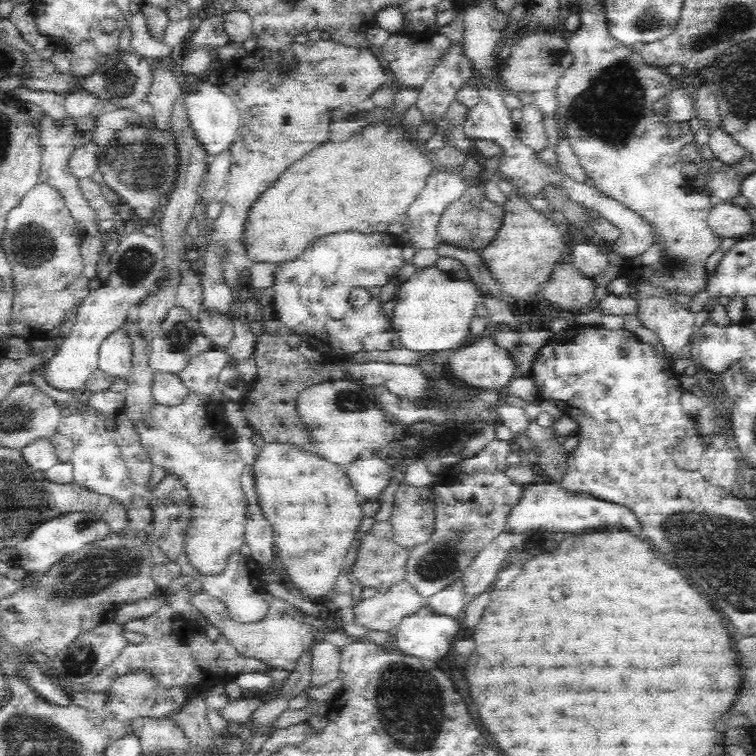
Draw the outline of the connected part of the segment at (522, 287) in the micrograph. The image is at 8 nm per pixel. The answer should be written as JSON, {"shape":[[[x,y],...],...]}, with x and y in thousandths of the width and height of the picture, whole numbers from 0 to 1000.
{"shape":[[[680,249],[665,272],[668,286],[663,304],[648,327],[635,331],[640,348],[655,370],[664,374],[673,398],[701,399],[716,390],[717,377],[728,370],[733,352],[751,340],[749,306],[735,299],[722,283],[709,280],[701,267]]]}

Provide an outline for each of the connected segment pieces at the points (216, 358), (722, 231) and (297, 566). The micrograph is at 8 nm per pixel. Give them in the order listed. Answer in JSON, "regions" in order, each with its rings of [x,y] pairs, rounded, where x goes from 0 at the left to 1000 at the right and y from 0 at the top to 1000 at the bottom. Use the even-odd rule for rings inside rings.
{"regions":[[[[279,462],[250,476],[249,484],[237,492],[239,505],[249,516],[265,524],[282,524],[287,515],[288,497],[299,484],[296,462]]],[[[955,266],[940,276],[937,300],[952,316],[985,315],[993,311],[996,304],[996,292],[988,279],[988,272],[980,266]]],[[[352,586],[339,608],[339,635],[344,669],[362,698],[365,738],[370,741],[381,770],[398,790],[437,792],[444,767],[455,754],[455,741],[474,698],[481,688],[478,664],[462,634],[447,616],[405,595],[381,587]],[[413,643],[413,646],[389,646]]]]}

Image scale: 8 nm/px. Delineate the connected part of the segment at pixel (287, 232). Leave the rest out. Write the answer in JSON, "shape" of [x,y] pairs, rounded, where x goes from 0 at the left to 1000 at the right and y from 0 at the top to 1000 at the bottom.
{"shape":[[[492,164],[483,167],[450,190],[426,190],[394,214],[378,222],[336,267],[319,315],[325,343],[335,349],[365,351],[386,348],[399,333],[415,323],[421,312],[471,307],[475,310],[512,308],[516,296],[537,283],[561,249],[563,234],[574,229],[571,205],[558,202],[556,194],[534,180],[522,167]]]}

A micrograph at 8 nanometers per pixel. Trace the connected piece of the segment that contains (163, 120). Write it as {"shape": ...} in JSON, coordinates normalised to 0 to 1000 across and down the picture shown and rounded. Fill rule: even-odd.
{"shape":[[[220,78],[201,82],[202,107],[198,112],[196,135],[201,143],[200,153],[206,157],[209,171],[226,169],[226,140],[242,123],[239,112],[230,98],[230,87]]]}

